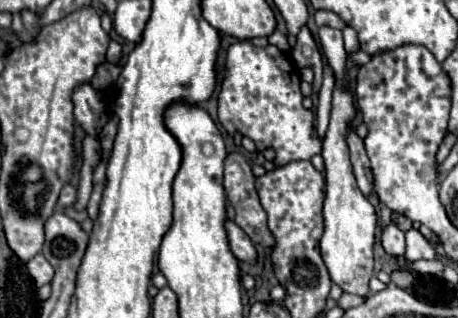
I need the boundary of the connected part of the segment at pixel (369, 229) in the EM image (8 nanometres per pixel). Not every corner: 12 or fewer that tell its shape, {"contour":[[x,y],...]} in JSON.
{"contour":[[341,30],[319,40],[335,74],[321,258],[343,292],[367,296],[377,214],[357,188],[357,116]]}

